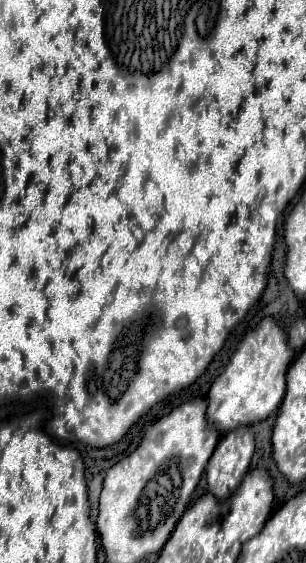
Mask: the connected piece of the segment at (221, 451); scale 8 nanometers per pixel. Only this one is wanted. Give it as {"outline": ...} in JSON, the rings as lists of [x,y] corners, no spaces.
{"outline":[[[240,426],[222,436],[206,468],[208,490],[218,500],[226,500],[230,494],[236,492],[242,476],[248,472],[252,454],[254,436],[248,426]]]}

